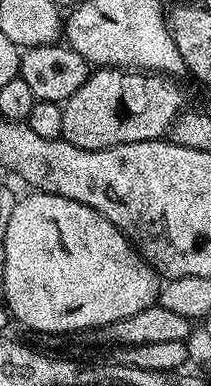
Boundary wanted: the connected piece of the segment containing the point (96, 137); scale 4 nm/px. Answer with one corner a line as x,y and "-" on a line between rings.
102,66
64,101
64,126
61,139
84,150
111,148
128,142
160,140
169,133
179,112
183,111
186,96
177,79
154,70
130,72
126,66

